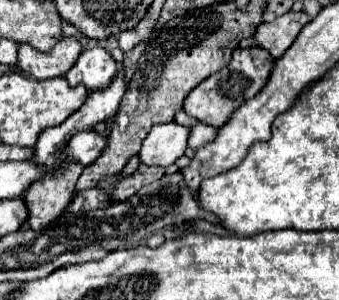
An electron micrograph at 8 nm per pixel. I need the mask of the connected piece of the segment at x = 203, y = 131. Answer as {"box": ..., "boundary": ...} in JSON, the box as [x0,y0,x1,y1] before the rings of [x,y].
{"box":[188,122,216,150],"boundary":[[[198,122],[198,124],[196,124],[192,130],[190,130],[188,146],[196,150],[198,146],[204,146],[206,142],[210,142],[214,136],[216,136],[216,128],[212,128],[212,126],[206,126],[206,124]]]}

